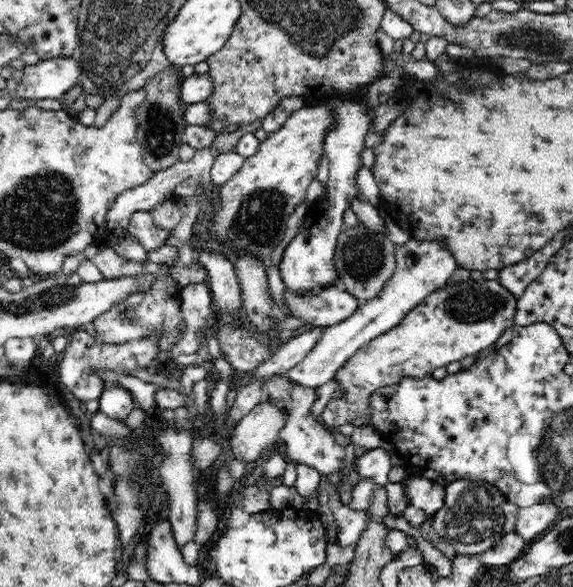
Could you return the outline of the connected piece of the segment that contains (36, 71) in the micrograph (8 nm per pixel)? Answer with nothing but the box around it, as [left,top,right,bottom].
[17,56,79,101]

